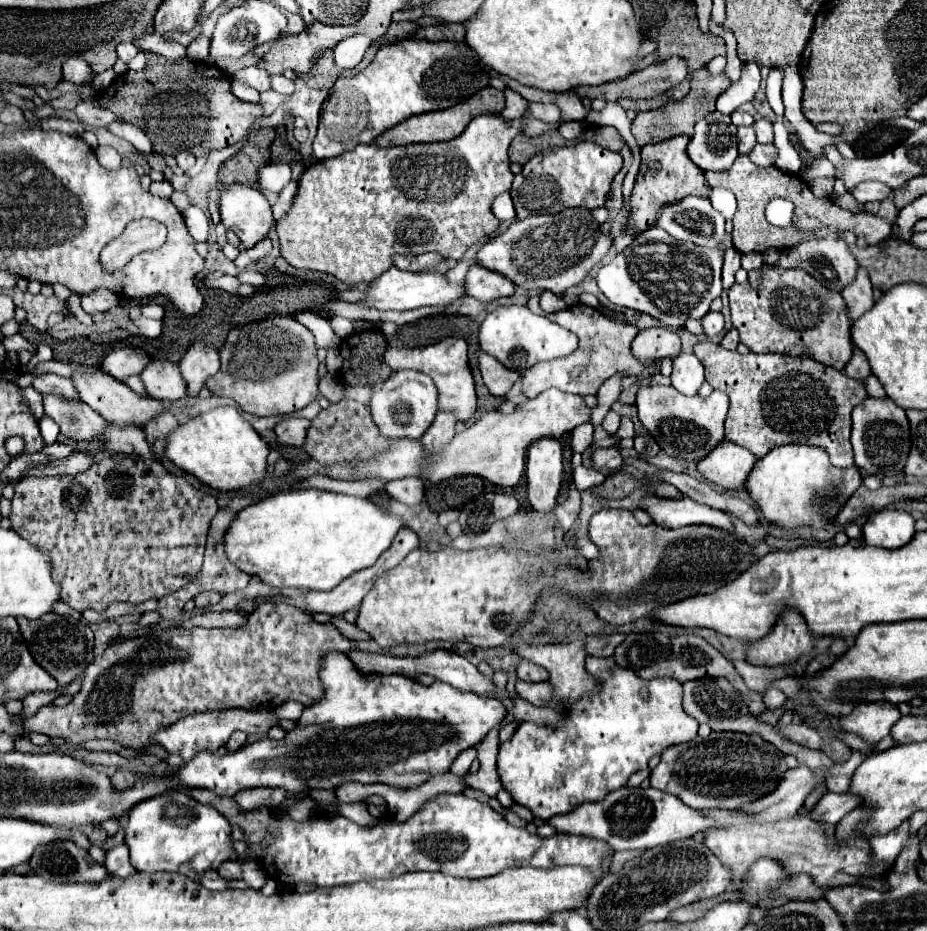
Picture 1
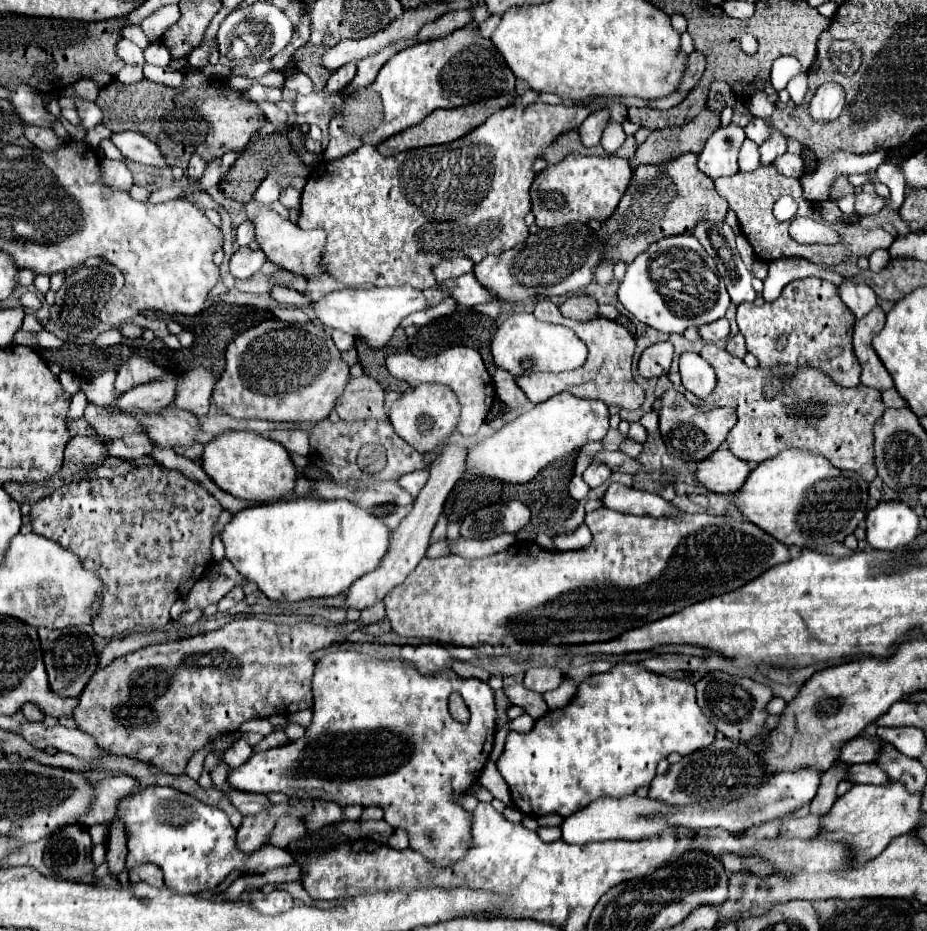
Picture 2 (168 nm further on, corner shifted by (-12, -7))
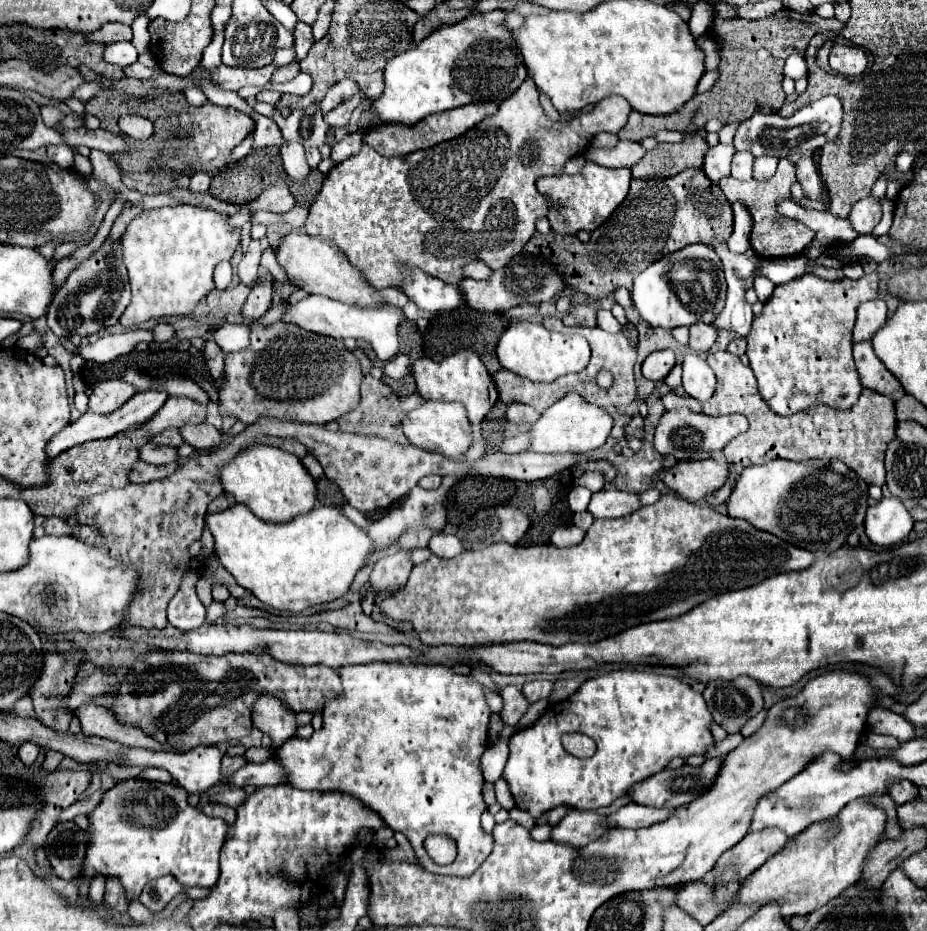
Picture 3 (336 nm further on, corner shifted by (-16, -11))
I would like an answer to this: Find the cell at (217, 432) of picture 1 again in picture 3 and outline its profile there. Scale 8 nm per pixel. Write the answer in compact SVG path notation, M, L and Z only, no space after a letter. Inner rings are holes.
M252 445L242 449L220 469L224 493L232 495L236 503L250 507L250 511L264 521L288 521L296 515L308 513L316 501L316 481L304 469L300 459L272 445Z

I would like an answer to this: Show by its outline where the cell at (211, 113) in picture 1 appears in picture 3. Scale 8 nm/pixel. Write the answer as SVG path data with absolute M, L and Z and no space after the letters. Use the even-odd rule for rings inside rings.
M104 89L86 103L86 113L96 115L100 119L100 127L112 133L122 133L118 127L118 119L128 113L142 115L154 123L154 133L150 139L126 139L128 153L112 155L122 171L150 171L158 159L160 167L170 167L184 175L194 175L196 171L216 175L222 169L222 165L226 165L230 151L236 145L240 145L254 131L256 125L252 117L236 109L218 107L210 101L202 107L190 107L182 93L170 93L162 89L154 91L152 99L134 99L124 95L122 91Z

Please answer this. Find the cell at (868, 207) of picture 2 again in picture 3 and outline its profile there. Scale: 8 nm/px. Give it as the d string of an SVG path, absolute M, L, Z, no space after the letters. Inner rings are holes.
M866 197L862 201L858 201L852 211L850 211L850 223L852 227L860 233L860 235L868 235L880 221L882 217L882 209L880 209L880 203L878 199L874 197Z

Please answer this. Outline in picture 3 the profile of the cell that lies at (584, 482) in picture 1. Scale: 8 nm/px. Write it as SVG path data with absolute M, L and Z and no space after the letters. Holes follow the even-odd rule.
M600 491L592 495L592 501L588 505L588 511L594 517L602 519L616 519L624 515L632 515L642 507L640 497L636 493L624 493L624 491Z

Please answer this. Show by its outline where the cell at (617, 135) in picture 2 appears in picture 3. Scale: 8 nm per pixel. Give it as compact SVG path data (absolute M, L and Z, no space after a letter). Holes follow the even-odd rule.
M622 139L610 149L590 148L585 154L585 159L604 167L632 167L644 157L644 153L646 151L640 147L640 143Z

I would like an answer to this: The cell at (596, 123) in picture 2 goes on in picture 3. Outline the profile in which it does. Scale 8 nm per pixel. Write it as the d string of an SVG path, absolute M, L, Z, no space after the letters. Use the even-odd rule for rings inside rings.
M598 133L598 135L594 135L594 139L592 139L592 147L612 147L616 141L618 141L616 135Z

